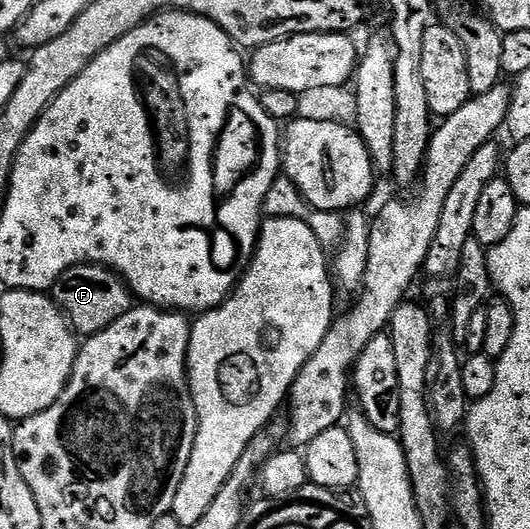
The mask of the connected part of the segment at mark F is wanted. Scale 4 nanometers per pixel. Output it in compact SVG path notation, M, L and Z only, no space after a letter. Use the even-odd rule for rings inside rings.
M80 263L67 269L53 283L51 297L73 326L74 332L81 337L88 337L107 329L107 325L119 321L119 317L128 313L129 308L135 303L124 279L108 267L101 267L97 263Z

